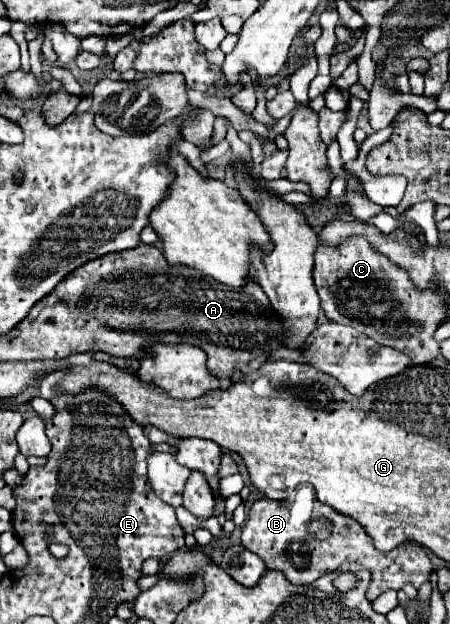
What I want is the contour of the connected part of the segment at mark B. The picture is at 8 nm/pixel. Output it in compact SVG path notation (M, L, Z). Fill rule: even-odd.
M298 486L291 496L291 500L258 498L252 502L242 528L242 546L260 556L268 568L282 570L292 584L314 584L314 580L334 572L344 562L356 562L368 568L368 600L376 600L386 590L400 590L404 584L420 588L424 582L432 582L432 564L420 544L400 544L392 552L378 552L374 540L370 540L356 520L318 501L311 486ZM320 518L330 522L330 536L310 536L310 524Z

